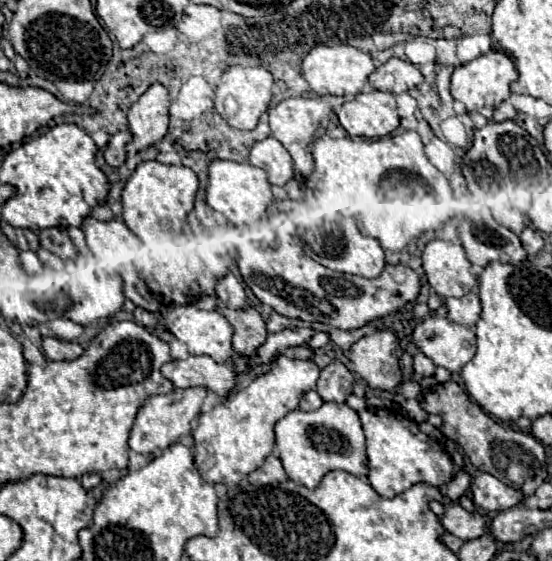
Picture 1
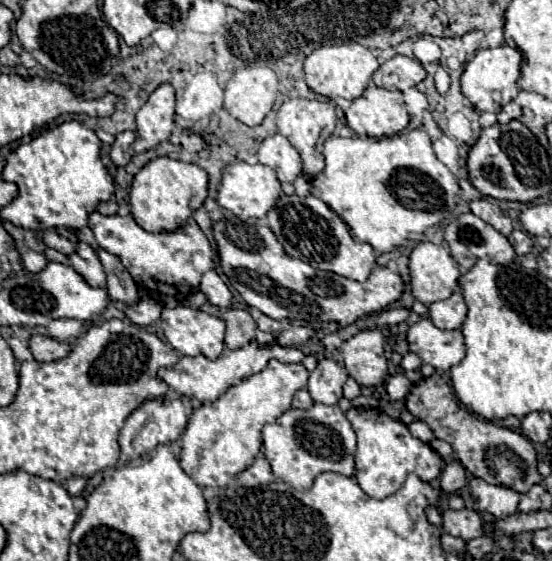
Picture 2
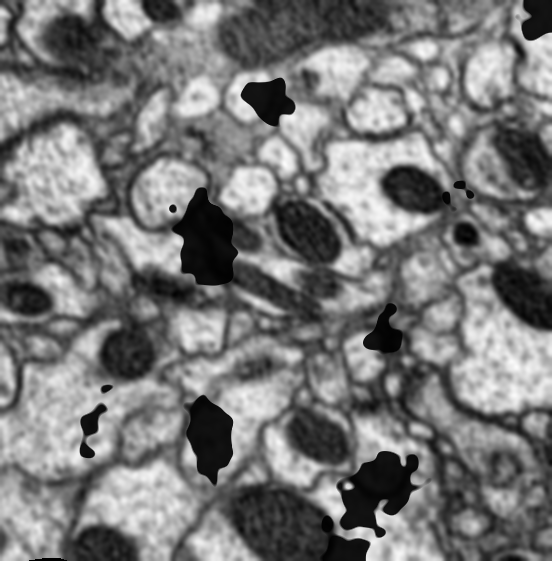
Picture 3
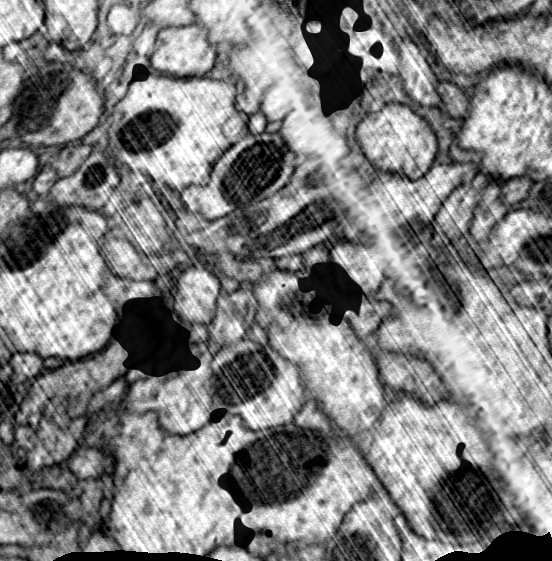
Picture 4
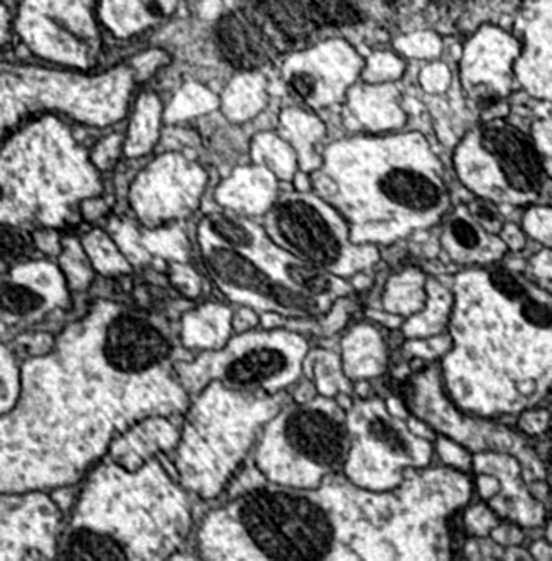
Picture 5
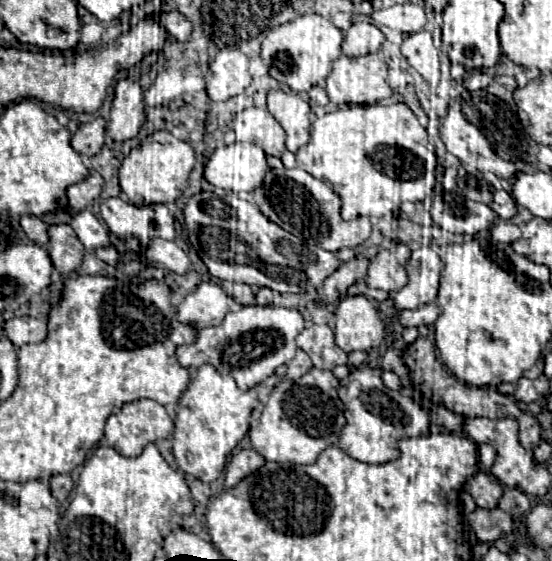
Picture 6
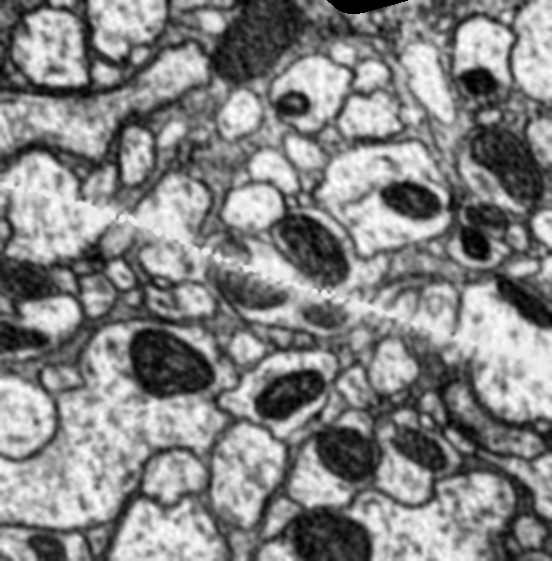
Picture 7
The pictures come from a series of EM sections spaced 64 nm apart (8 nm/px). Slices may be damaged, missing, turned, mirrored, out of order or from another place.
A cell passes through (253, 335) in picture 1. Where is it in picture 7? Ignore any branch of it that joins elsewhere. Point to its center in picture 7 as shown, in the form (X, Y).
(283, 338)

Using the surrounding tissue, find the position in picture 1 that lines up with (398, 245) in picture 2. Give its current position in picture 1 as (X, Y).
(407, 243)

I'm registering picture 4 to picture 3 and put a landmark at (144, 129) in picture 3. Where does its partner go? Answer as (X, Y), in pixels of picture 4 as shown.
(420, 79)

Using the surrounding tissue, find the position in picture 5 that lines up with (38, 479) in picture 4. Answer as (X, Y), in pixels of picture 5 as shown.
(524, 536)

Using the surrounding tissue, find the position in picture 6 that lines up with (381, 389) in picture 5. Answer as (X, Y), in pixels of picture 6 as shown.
(378, 362)

